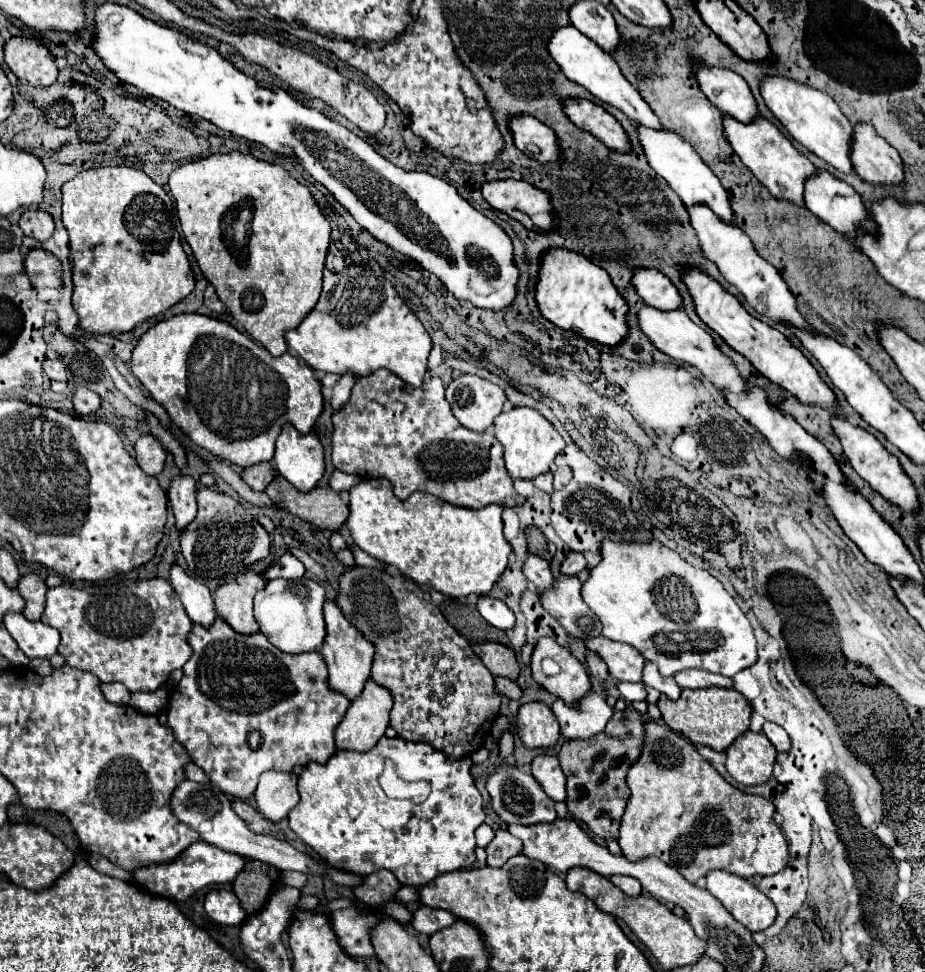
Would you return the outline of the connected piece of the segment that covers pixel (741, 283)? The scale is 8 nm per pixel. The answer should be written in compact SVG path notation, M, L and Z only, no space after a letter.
M690 206L688 214L704 256L712 260L722 276L744 294L752 308L756 308L762 316L768 316L774 322L792 322L798 328L810 326L796 310L796 300L788 290L788 284L780 278L780 272L756 254L752 240L748 238L748 234L744 234L744 230L740 230L736 224L728 226L728 222L720 222L720 218L716 218L716 214L712 214L712 210L704 206Z

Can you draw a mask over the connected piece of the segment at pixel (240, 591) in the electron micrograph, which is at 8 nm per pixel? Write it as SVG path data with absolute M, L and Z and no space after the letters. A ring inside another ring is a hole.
M248 570L246 574L218 586L214 592L218 616L222 616L240 634L256 634L258 622L252 614L252 600L254 594L264 586L266 580L254 570Z

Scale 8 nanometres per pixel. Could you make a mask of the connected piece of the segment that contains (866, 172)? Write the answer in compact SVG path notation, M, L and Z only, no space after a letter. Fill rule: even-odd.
M854 124L850 158L854 172L866 182L898 184L904 178L898 152L870 124Z

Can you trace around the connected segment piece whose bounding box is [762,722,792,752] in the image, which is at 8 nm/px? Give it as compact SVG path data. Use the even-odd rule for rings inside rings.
M766 722L762 732L770 738L770 742L774 744L774 748L776 748L778 752L788 752L788 750L790 750L790 746L792 746L790 736L788 736L788 734L784 732L784 728L780 728L778 724L774 724L774 722Z

